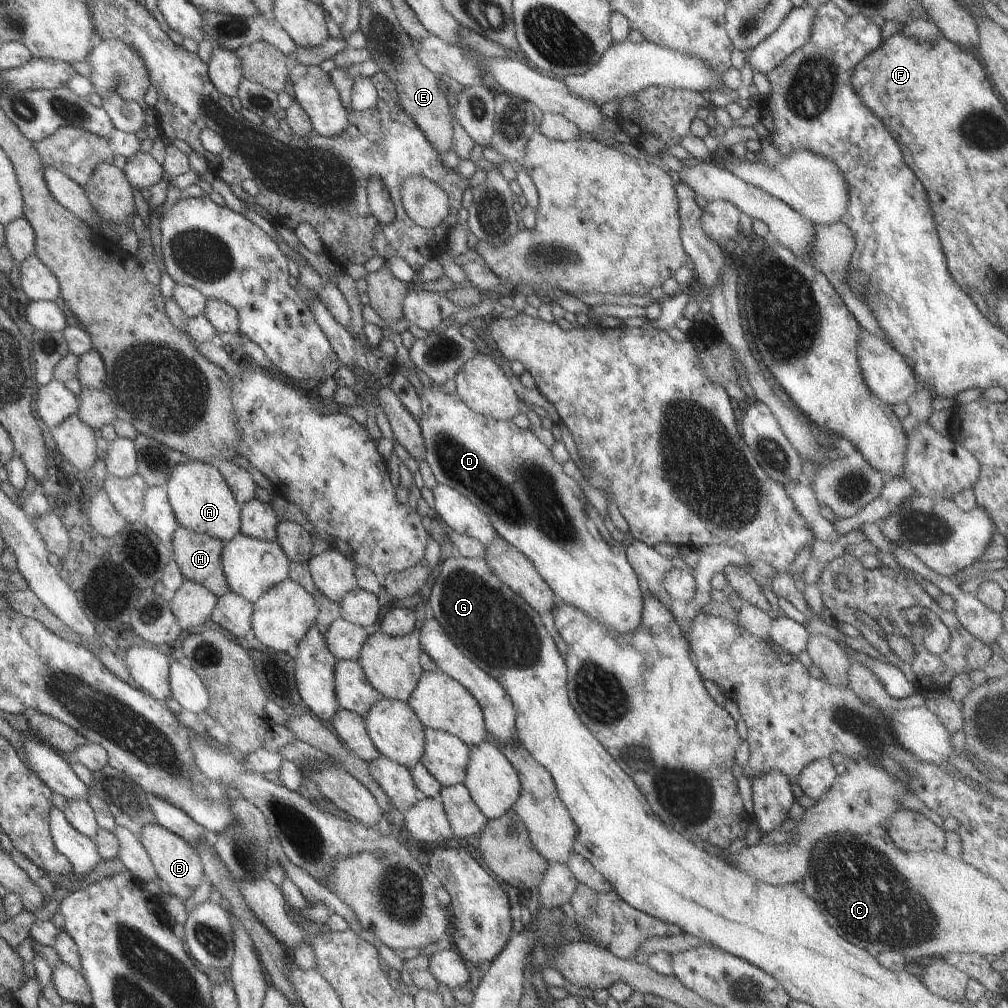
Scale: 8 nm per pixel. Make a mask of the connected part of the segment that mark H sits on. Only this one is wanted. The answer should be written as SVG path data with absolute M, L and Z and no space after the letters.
M178 525L172 543L172 559L176 560L184 579L202 584L217 598L229 592L221 558L226 541Z

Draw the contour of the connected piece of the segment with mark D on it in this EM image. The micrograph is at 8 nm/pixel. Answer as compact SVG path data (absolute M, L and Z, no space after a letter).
M419 371L418 373L423 380L422 388L417 390L421 402L421 414L418 418L419 428L422 439L424 440L425 460L430 467L430 471L434 474L436 481L438 481L439 484L447 485L458 490L460 494L464 494L465 498L474 502L482 512L486 512L488 517L492 520L494 529L498 532L499 537L506 540L509 544L512 544L512 546L521 554L524 554L524 556L536 566L538 574L542 576L544 583L548 584L548 587L554 592L555 598L559 602L570 604L570 606L574 606L574 608L586 612L592 620L596 620L596 624L604 624L606 628L610 628L610 630L614 630L614 632L618 632L618 634L634 632L634 630L640 626L640 622L642 622L642 608L645 598L639 588L638 578L627 562L625 550L629 540L619 542L612 538L610 524L607 524L604 518L600 517L600 514L598 514L594 506L587 501L583 490L579 487L576 480L564 473L563 465L556 462L551 450L539 440L531 429L518 428L511 420L495 420L477 414L470 410L470 408L467 408L467 405L458 397L456 392L454 392L454 394L446 394L442 390L442 384L433 382Z

